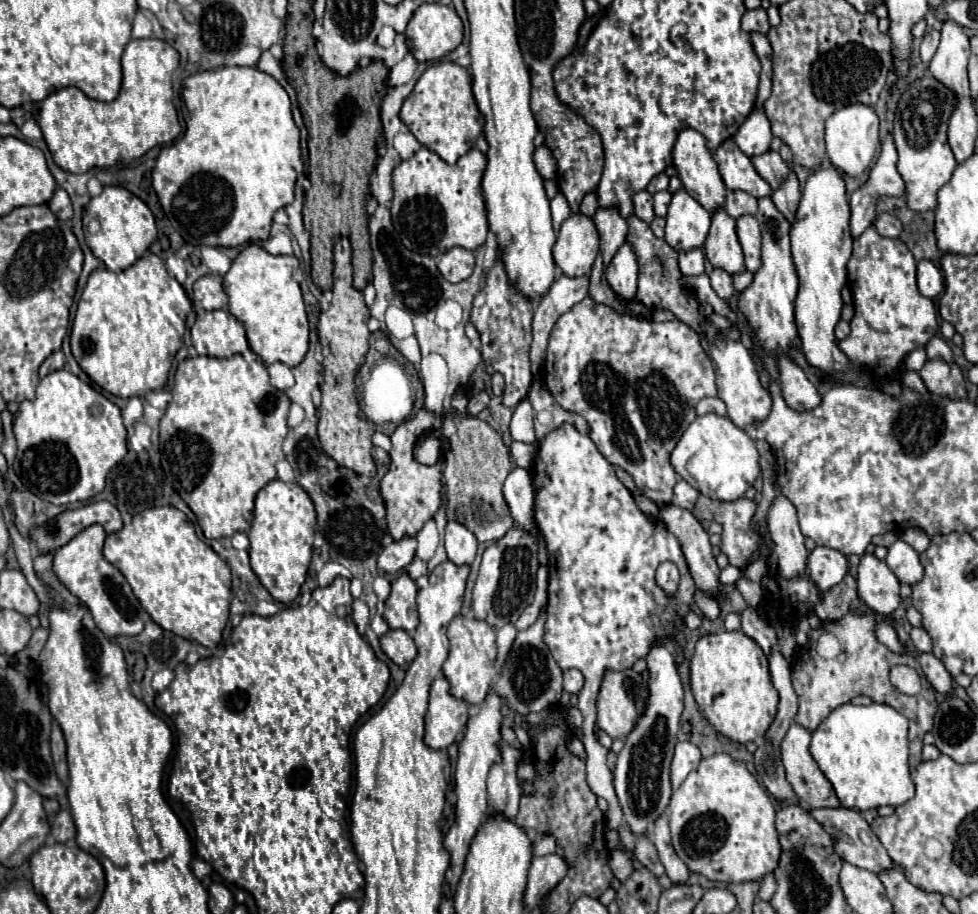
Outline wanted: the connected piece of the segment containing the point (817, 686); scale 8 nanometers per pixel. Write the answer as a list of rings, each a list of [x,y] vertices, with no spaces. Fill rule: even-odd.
[[[869,612],[869,614],[847,614],[843,616],[841,620],[835,620],[835,622],[829,622],[827,624],[827,630],[833,632],[833,636],[837,638],[839,642],[839,654],[837,656],[831,656],[831,658],[823,658],[823,656],[813,656],[815,652],[815,646],[809,646],[809,664],[807,664],[807,656],[799,656],[797,662],[793,664],[791,668],[791,682],[793,682],[793,688],[799,696],[799,712],[795,716],[795,722],[801,724],[803,728],[807,728],[809,732],[813,732],[829,714],[831,710],[835,710],[837,706],[841,704],[847,704],[851,698],[863,694],[863,696],[869,696],[873,702],[883,702],[883,704],[889,704],[893,706],[899,714],[903,714],[907,720],[909,720],[909,766],[917,766],[921,762],[921,748],[923,748],[923,736],[931,730],[933,726],[933,714],[935,714],[935,706],[937,706],[937,700],[935,700],[935,690],[933,686],[925,680],[925,676],[921,676],[921,666],[917,662],[909,662],[911,658],[907,654],[895,654],[891,652],[887,646],[883,646],[881,642],[877,642],[875,638],[875,618],[879,618],[875,612]],[[895,664],[909,664],[913,666],[919,676],[921,676],[921,682],[923,682],[923,688],[917,696],[907,696],[907,694],[901,694],[891,682],[889,682],[889,670],[891,666]]]

